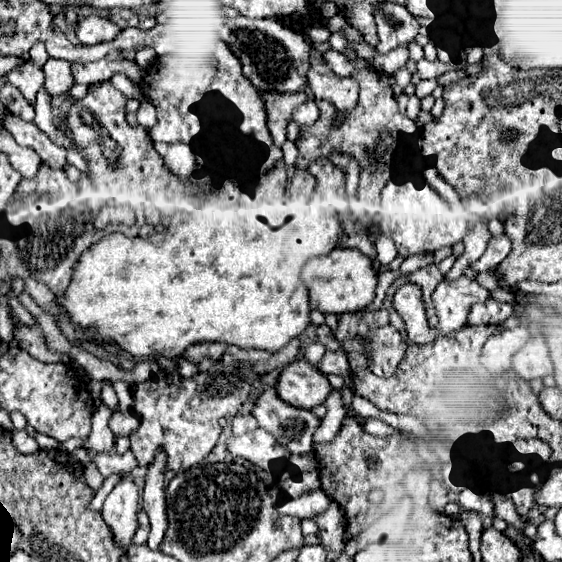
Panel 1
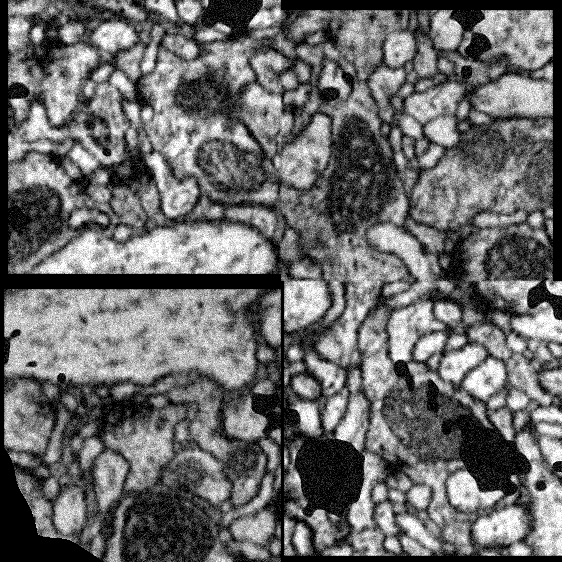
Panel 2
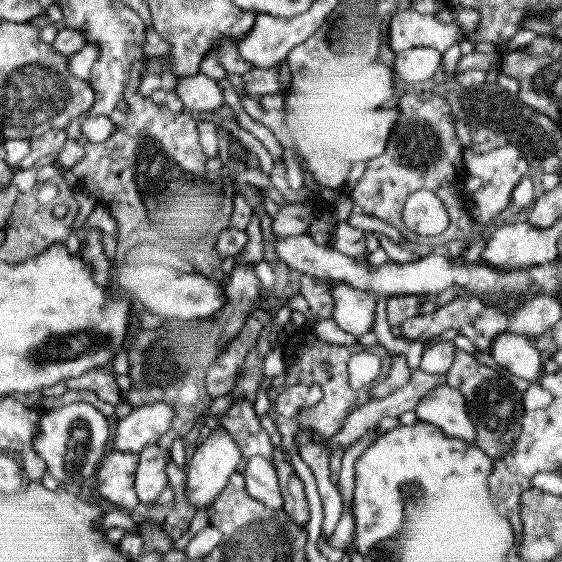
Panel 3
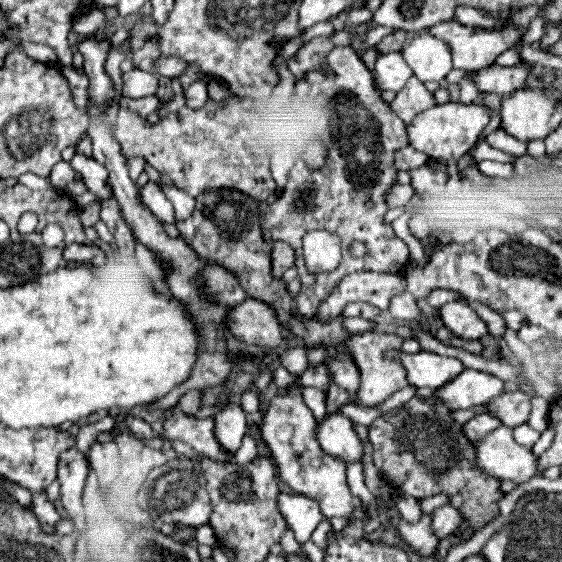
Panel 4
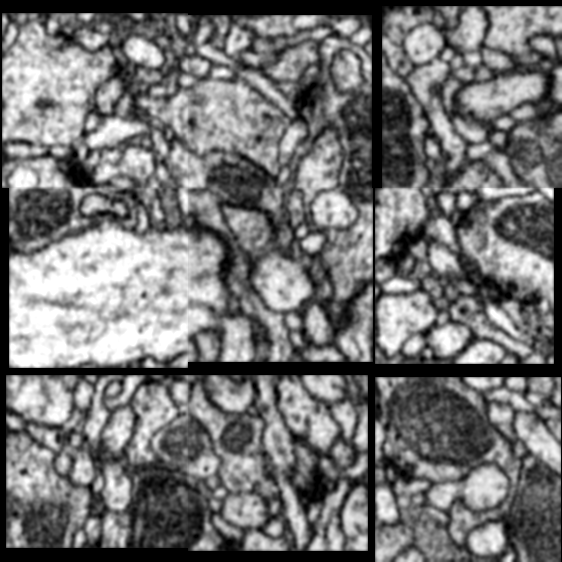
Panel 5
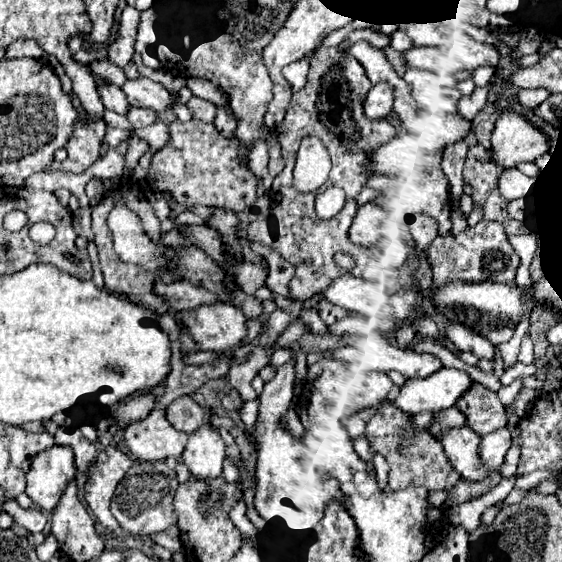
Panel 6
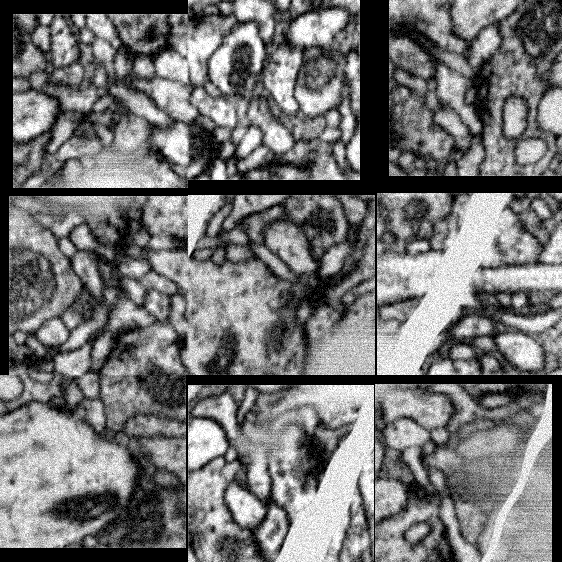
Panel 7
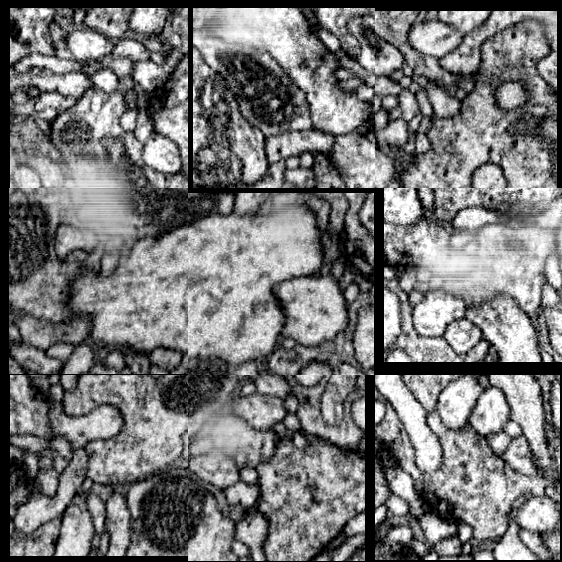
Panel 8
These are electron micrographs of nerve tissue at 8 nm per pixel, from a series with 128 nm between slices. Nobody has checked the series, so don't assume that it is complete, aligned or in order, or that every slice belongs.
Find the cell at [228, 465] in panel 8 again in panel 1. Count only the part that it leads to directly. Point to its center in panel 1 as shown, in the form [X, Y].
[259, 446]

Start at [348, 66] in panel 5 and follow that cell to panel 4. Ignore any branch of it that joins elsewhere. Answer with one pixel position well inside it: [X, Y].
[312, 56]

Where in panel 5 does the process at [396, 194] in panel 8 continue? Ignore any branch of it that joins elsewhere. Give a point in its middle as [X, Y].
[442, 259]

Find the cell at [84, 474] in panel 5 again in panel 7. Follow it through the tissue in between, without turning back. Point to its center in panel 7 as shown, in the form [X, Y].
[234, 69]

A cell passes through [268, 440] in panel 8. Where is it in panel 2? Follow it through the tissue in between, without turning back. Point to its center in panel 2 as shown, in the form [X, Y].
[246, 468]

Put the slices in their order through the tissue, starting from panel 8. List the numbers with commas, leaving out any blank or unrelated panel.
8, 1, 2, 5, 4, 6, 7, 3

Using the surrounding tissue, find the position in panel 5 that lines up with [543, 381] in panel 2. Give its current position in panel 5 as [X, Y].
[548, 385]

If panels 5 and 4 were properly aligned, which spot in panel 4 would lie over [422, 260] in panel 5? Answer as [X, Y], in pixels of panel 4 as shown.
[417, 299]

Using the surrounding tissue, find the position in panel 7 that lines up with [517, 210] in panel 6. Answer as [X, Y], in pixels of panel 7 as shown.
[543, 197]

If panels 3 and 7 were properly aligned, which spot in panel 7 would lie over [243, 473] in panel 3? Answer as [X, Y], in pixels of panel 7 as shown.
[220, 473]

